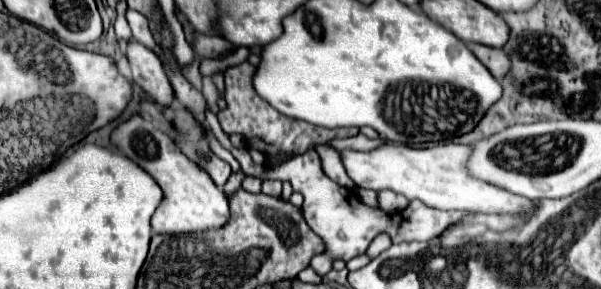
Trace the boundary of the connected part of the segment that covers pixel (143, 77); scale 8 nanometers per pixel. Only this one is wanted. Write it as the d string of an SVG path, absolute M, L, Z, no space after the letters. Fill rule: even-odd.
M136 39L126 47L126 55L132 67L132 77L144 93L154 99L154 103L170 107L174 101L174 91L160 59Z

